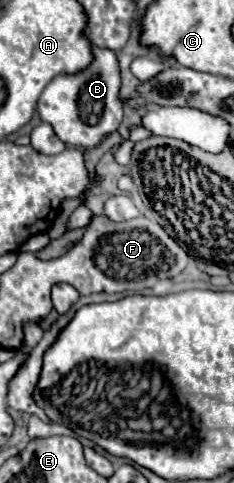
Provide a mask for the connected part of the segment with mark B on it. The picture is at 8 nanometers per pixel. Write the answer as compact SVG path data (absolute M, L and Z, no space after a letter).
M93 46L93 62L87 70L73 76L57 76L41 94L37 112L43 122L49 122L67 146L89 148L97 146L105 136L113 134L121 126L123 106L119 100L119 64L113 50Z

